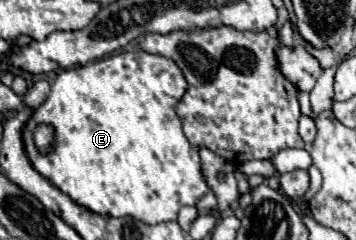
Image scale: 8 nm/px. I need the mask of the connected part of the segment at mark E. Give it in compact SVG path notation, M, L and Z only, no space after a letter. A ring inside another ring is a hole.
M137 50L137 52L121 52L121 54L115 54L115 56L109 56L109 58L103 58L103 60L95 60L95 62L89 62L85 66L77 66L77 68L69 68L69 70L61 70L55 84L51 86L51 94L49 98L33 112L33 116L29 118L25 130L23 130L23 144L25 144L25 150L27 150L27 156L31 160L31 164L35 166L35 170L45 176L49 182L55 182L55 186L65 192L75 204L99 214L99 216L113 216L113 218L123 218L123 216L131 216L135 220L141 220L145 224L161 224L161 222L169 222L169 220L177 220L177 212L179 208L183 206L193 206L203 194L209 192L207 184L205 184L205 178L201 174L201 162L199 162L199 154L195 148L191 148L189 140L185 138L183 130L181 130L181 120L179 116L175 114L175 106L179 104L179 100L183 98L187 90L187 80L181 72L181 68L165 58L165 56L155 56L155 54L149 54L149 52L143 52L143 50ZM39 124L49 124L53 126L55 130L55 136L53 136L53 150L47 152L47 154L41 154L39 148L35 146L33 142L33 132Z

